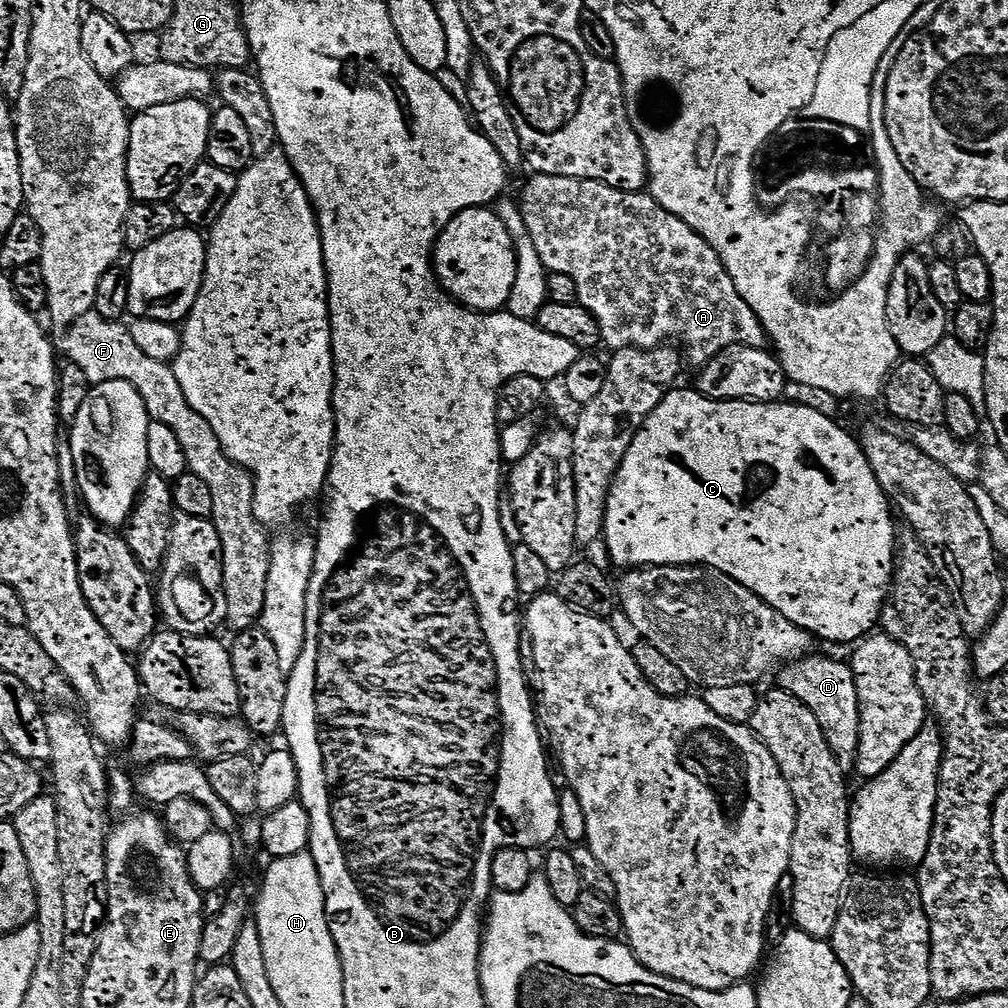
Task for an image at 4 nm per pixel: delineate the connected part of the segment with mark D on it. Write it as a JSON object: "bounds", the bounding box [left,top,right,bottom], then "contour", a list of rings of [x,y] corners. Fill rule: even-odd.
{"bounds":[779,654,860,774],"contour":[[[809,654],[800,660],[791,661],[779,669],[779,687],[789,692],[798,702],[802,702],[818,718],[826,742],[845,774],[851,773],[856,766],[858,742],[860,741],[860,703],[854,674],[847,663],[831,660],[828,656]]]}

